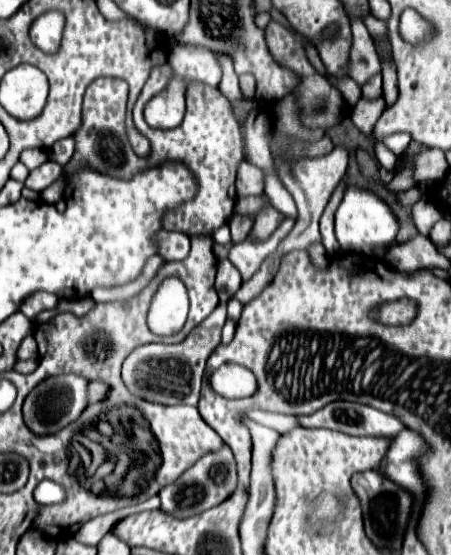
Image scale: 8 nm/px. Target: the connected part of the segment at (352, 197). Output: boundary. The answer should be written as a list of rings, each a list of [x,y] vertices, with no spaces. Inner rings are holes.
[[[348,187],[344,199],[336,211],[336,239],[346,253],[372,255],[374,245],[388,245],[396,239],[400,223],[388,203],[370,189]]]

